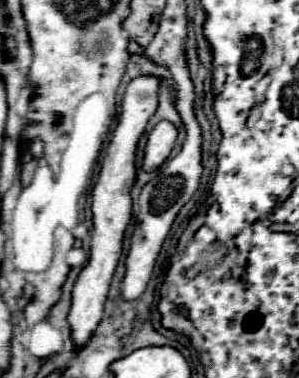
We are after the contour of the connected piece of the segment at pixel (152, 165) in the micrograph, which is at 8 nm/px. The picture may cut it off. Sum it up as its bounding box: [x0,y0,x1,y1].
[142,121,178,171]

